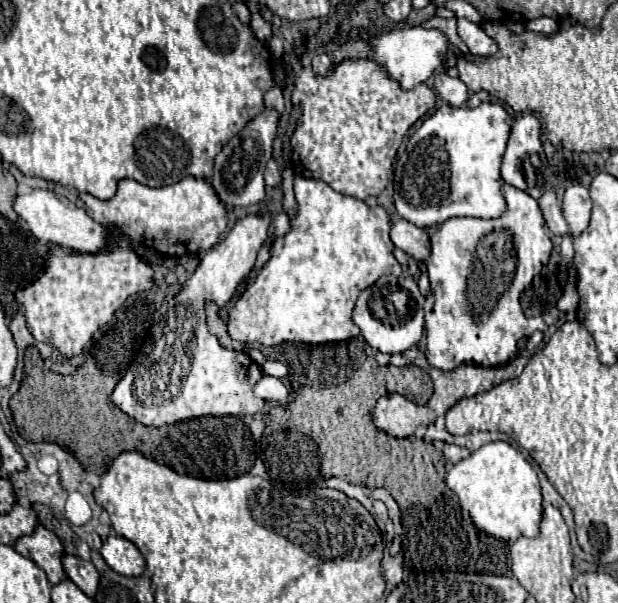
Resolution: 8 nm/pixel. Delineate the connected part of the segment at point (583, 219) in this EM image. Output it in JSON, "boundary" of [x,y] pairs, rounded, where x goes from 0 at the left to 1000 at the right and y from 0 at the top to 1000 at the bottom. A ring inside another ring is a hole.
{"boundary":[[[935,302],[919,308],[909,332],[909,352],[926,388],[945,385],[951,378],[955,352],[958,352],[958,332],[951,322],[951,312]]]}

